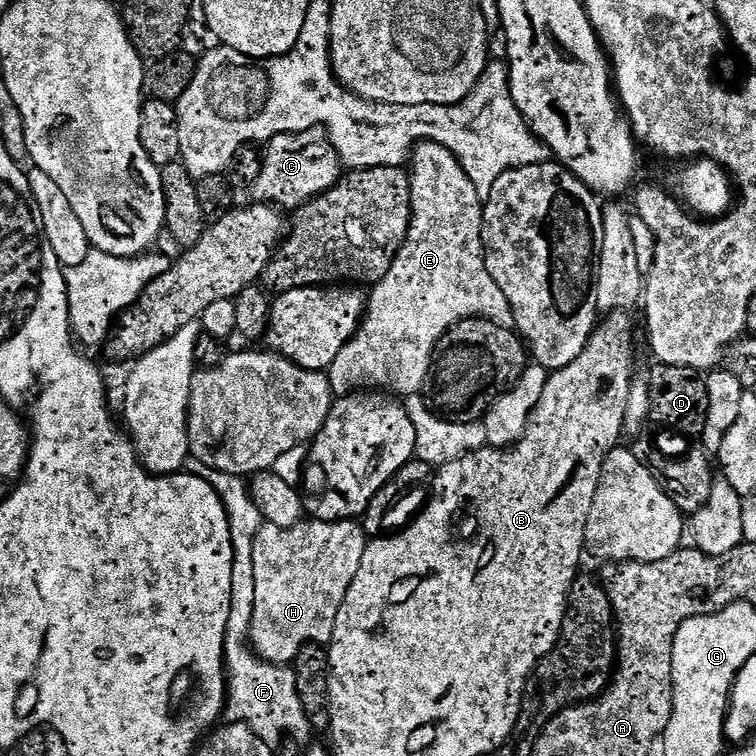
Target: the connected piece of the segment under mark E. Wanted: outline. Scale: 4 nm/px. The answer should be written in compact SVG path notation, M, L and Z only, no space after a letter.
M423 141L410 157L410 179L412 225L408 237L386 278L371 289L365 316L351 342L334 358L330 376L337 393L387 390L412 396L429 383L438 345L454 325L477 318L500 322L503 316L513 315L484 257L482 197L459 158L442 144Z

